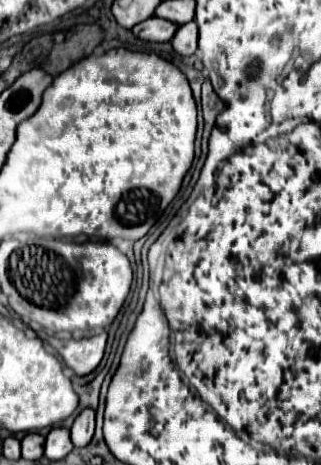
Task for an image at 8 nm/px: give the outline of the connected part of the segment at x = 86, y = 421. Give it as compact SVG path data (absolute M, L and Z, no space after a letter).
M84 408L76 416L76 420L74 420L72 428L70 428L72 442L74 442L76 448L82 448L92 440L92 436L94 436L94 416L96 416L96 412L92 408Z

